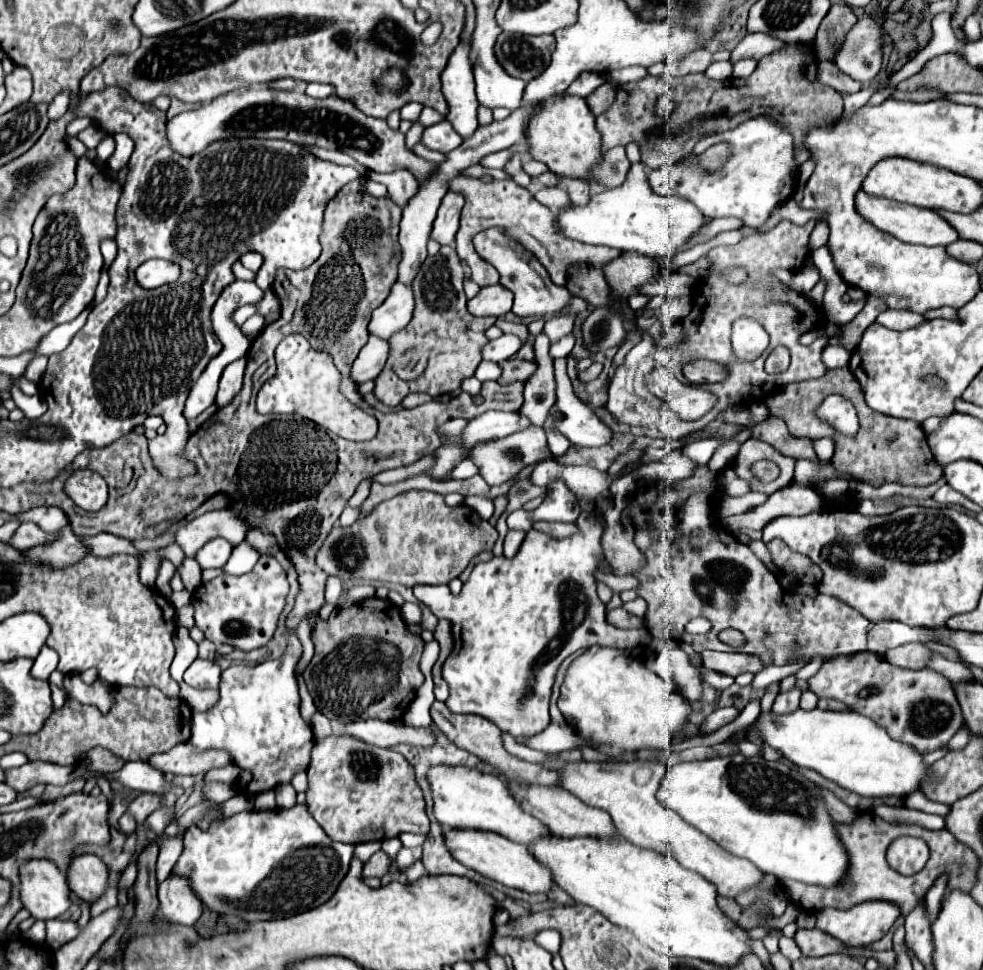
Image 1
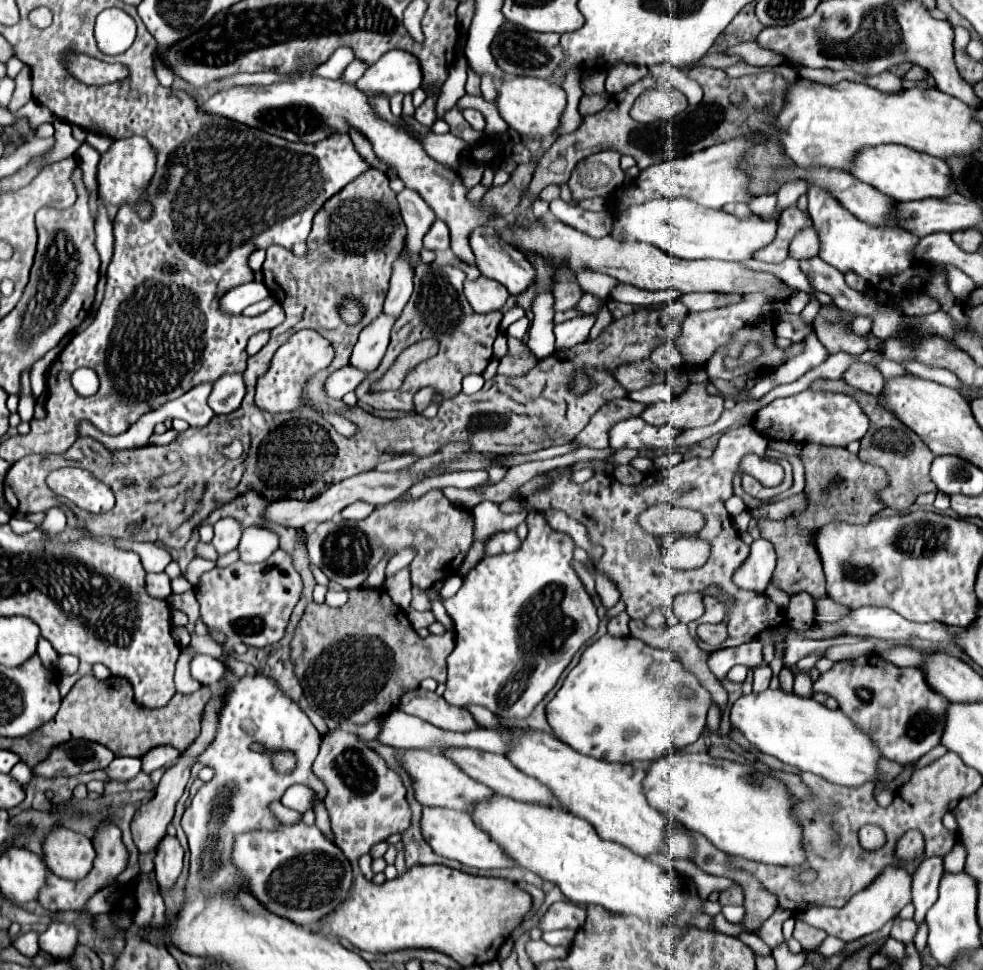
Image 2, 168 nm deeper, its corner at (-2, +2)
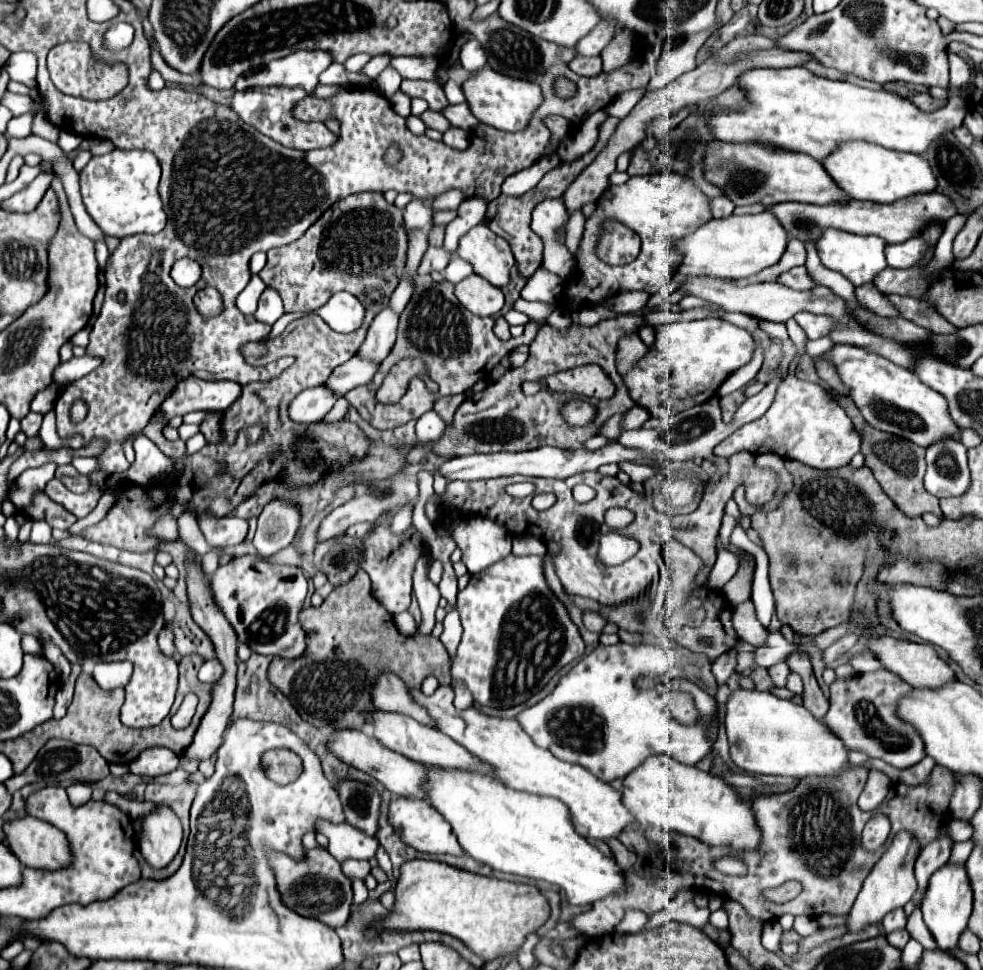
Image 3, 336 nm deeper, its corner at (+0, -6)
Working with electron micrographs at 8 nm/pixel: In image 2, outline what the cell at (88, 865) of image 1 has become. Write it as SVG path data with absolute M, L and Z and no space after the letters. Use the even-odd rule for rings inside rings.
M54 826L42 842L44 864L48 870L66 880L84 878L94 862L92 842L64 826Z

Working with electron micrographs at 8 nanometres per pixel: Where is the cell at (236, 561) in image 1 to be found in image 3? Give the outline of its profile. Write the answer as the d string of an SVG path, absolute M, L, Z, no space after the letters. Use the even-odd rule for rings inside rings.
M272 500L266 504L258 518L258 530L254 534L254 548L262 558L270 558L284 550L298 530L298 508L284 500Z

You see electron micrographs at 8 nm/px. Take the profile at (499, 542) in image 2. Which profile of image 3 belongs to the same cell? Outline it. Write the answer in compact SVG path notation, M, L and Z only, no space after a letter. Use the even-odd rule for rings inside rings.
M470 516L464 518L454 530L452 536L462 548L462 562L470 574L482 572L498 560L506 558L512 550L512 534L498 522L488 516Z

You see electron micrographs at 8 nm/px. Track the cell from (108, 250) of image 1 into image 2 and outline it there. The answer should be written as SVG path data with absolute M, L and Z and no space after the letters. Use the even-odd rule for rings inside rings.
M99 198L97 199L97 206L100 210L100 218L96 222L96 248L100 252L102 266L106 268L108 262L110 262L110 256L112 256L112 224L110 224L106 208Z

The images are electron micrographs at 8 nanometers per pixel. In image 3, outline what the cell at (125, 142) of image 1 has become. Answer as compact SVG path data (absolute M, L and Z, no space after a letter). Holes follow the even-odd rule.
M112 150L104 156L92 156L88 166L80 174L82 200L92 216L92 220L102 228L104 234L124 238L138 232L160 232L166 224L166 214L162 208L162 200L158 196L158 180L160 180L160 162L148 150Z

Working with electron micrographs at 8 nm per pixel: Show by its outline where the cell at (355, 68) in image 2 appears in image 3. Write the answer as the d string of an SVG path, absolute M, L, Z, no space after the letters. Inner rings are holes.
M384 54L384 56L374 56L374 58L360 70L360 74L366 76L366 78L370 78L370 80L376 80L378 74L386 68L388 60L390 60L390 56L386 56L386 54Z

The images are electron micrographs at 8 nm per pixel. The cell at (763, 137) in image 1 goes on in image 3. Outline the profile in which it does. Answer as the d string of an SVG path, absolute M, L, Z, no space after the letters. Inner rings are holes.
M658 172L648 176L634 176L622 186L610 186L598 200L596 212L586 220L584 236L580 242L580 282L576 282L574 302L570 310L576 310L578 304L600 304L602 298L620 294L622 290L644 290L648 294L656 294L670 280L670 272L678 266L678 254L670 250L670 240L682 238L694 232L698 226L712 218L710 198L688 178L674 172ZM608 220L616 220L636 232L642 240L642 250L638 258L630 264L608 268L596 254L596 246L600 242L602 226Z

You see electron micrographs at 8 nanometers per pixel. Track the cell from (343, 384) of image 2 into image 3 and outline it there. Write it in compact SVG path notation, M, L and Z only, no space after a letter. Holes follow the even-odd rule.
M324 384L304 390L290 404L290 418L296 422L306 422L306 424L318 422L332 410L336 400L338 396Z

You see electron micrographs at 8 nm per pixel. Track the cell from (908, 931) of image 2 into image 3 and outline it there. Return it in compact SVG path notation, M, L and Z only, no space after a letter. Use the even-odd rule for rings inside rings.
M898 908L898 910L890 912L890 914L886 914L884 920L882 920L882 926L884 926L886 934L892 934L892 932L896 932L896 930L904 930L904 928L906 928L906 916L904 916L904 910Z

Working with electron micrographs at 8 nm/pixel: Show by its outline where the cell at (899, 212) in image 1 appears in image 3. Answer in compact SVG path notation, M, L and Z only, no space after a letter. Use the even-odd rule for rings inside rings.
M714 142L708 146L706 158L704 158L704 176L706 180L714 182L724 190L724 194L736 204L754 204L760 202L762 206L770 208L780 202L808 202L808 204L818 204L818 206L828 206L828 204L846 204L852 198L830 178L830 174L822 168L820 162L806 154L798 152L786 152L786 150L770 150L760 144L726 144L726 142Z

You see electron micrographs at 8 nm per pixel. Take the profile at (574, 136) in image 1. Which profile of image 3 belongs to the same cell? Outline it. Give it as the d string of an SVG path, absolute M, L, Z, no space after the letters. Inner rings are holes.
M482 68L482 72L478 72L478 76L468 78L464 84L464 94L466 100L470 104L470 110L474 112L474 116L478 116L478 120L482 124L494 126L498 130L506 130L506 132L520 132L524 130L530 120L532 114L542 106L544 96L542 96L542 88L534 82L522 82L522 80L510 80L510 76L498 76L498 72L490 72L490 68Z

